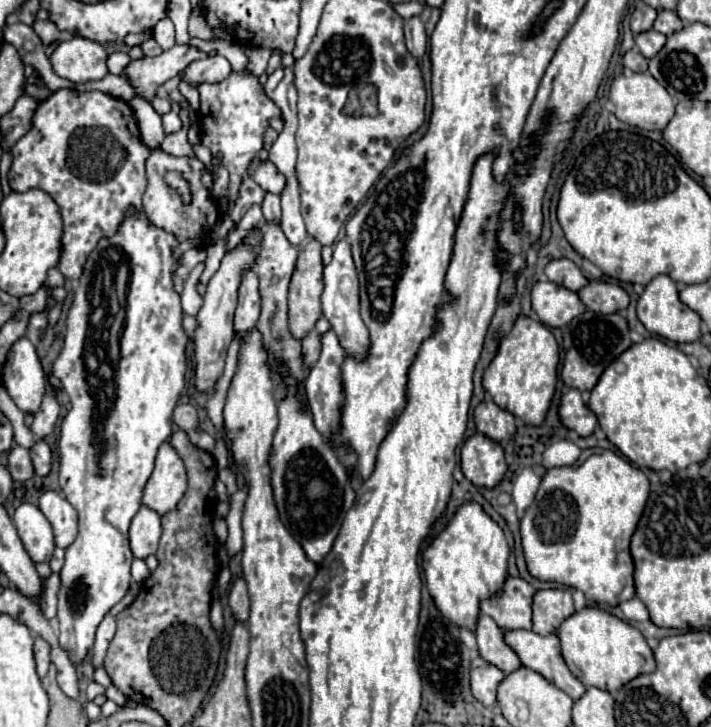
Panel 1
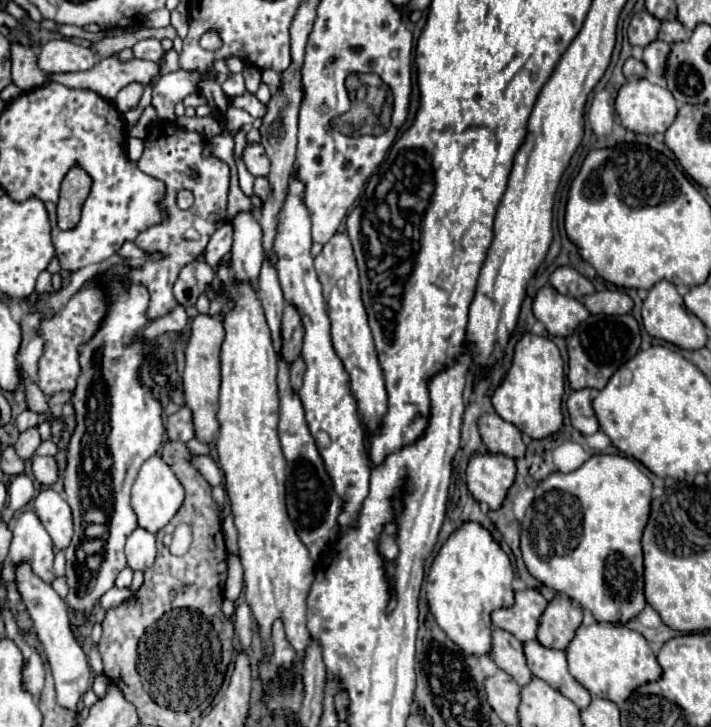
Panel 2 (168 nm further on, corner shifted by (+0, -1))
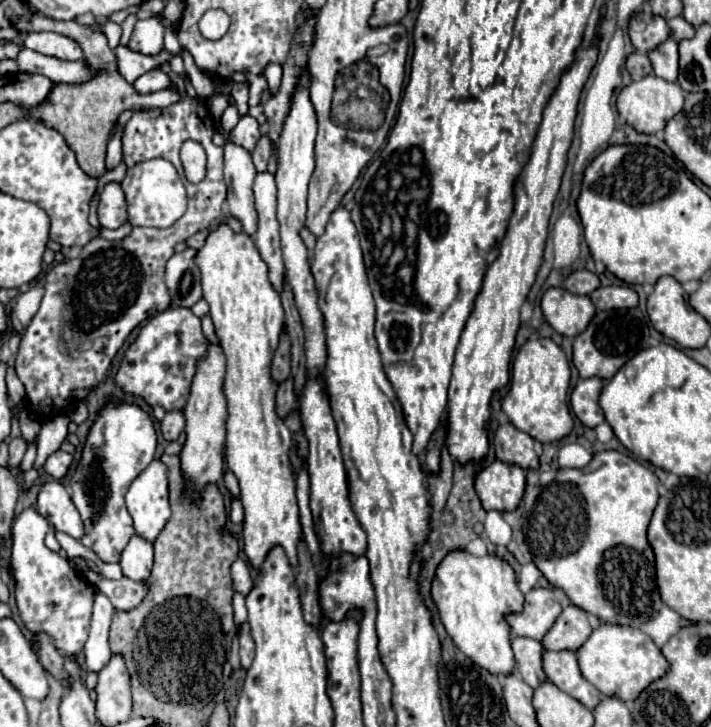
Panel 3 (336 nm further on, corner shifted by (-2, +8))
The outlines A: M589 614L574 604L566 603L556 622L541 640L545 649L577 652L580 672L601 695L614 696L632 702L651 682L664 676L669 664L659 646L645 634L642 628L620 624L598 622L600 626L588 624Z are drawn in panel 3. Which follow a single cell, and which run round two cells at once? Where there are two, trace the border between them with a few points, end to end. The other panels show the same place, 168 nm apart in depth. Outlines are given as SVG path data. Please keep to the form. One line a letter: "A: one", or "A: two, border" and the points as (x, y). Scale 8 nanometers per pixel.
A: two, border (594, 626), (586, 638), (576, 650)

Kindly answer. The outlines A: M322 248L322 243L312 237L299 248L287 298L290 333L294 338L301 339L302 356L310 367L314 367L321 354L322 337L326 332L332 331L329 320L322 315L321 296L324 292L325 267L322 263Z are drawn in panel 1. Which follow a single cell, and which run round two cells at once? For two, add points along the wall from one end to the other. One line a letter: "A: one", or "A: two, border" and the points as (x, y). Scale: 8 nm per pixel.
A: two, border (322, 315), (305, 335), (300, 338)

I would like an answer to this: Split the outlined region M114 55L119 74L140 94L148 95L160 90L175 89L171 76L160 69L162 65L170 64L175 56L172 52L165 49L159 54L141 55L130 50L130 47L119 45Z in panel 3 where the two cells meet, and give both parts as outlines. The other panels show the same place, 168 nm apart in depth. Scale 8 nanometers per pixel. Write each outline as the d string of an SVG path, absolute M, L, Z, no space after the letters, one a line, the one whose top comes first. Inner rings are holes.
M123 45L116 48L114 55L119 74L132 85L142 74L159 69L162 65L169 65L175 56L166 49L155 55L141 55L139 52L134 52L130 50L130 47L124 47Z
M159 68L142 74L134 82L133 88L140 94L148 95L160 90L175 89L175 85L171 76Z

